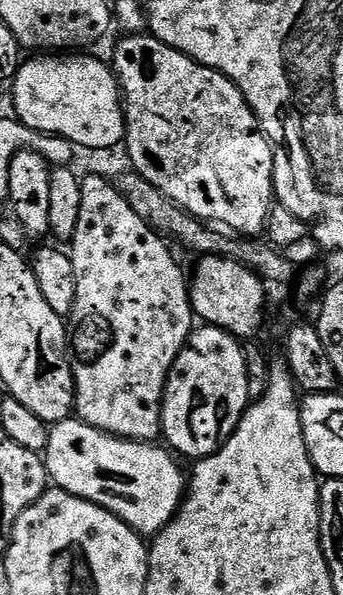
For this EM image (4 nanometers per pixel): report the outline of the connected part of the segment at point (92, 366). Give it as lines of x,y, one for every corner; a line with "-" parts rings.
81,178
81,203
79,204
79,224
75,224
75,232
71,239
71,257
75,264
75,304
73,312
69,315
67,322
71,327
71,354
73,364
73,379
77,389
77,400
75,403
76,417
88,426
99,428
103,432
115,435
116,438
129,438
133,442
156,443
162,437
161,432
161,401
165,395
165,385
169,379
171,368
179,356
179,352
185,346
189,335
195,329
195,315
192,308
192,300
189,299
190,283
181,271
179,263
173,259
169,251
170,243
158,231
154,230
148,222
141,219
127,204
125,197
117,191
116,185
105,178

